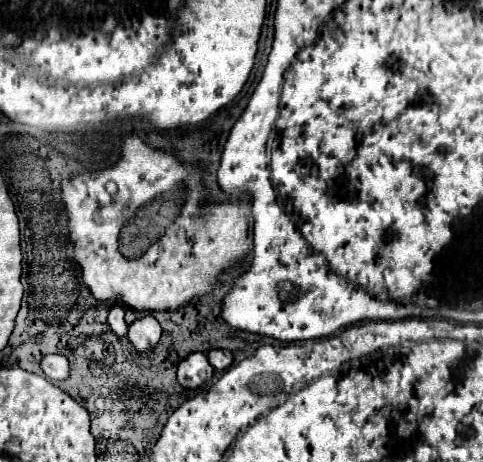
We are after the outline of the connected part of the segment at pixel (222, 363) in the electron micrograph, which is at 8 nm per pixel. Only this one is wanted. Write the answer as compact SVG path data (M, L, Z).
M214 349L214 351L208 353L208 361L216 371L224 371L232 365L234 355L230 351L224 351L224 349Z

